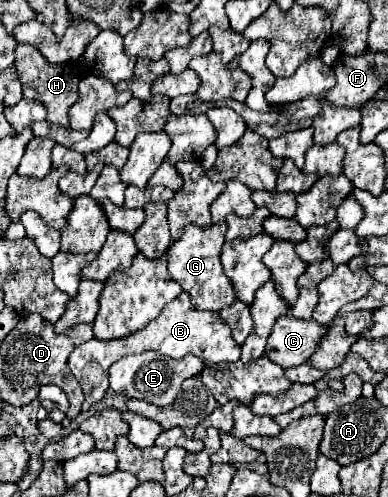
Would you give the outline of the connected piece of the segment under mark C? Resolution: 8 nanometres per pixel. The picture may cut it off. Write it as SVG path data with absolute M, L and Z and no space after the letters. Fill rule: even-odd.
M287 313L275 321L273 331L267 339L265 355L283 369L297 367L309 361L327 331L329 325L319 325L313 319L295 319L291 313Z

